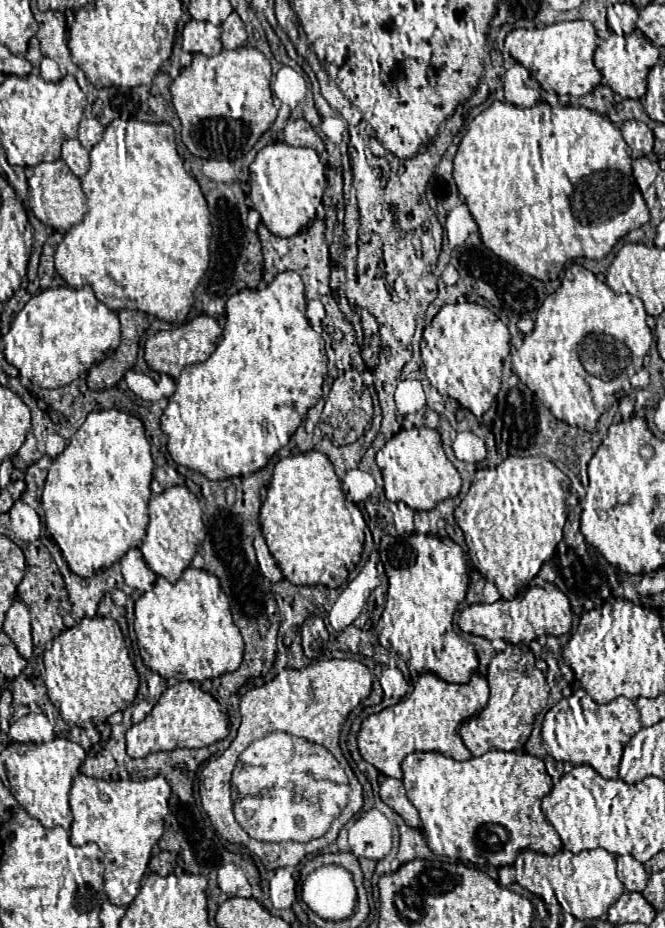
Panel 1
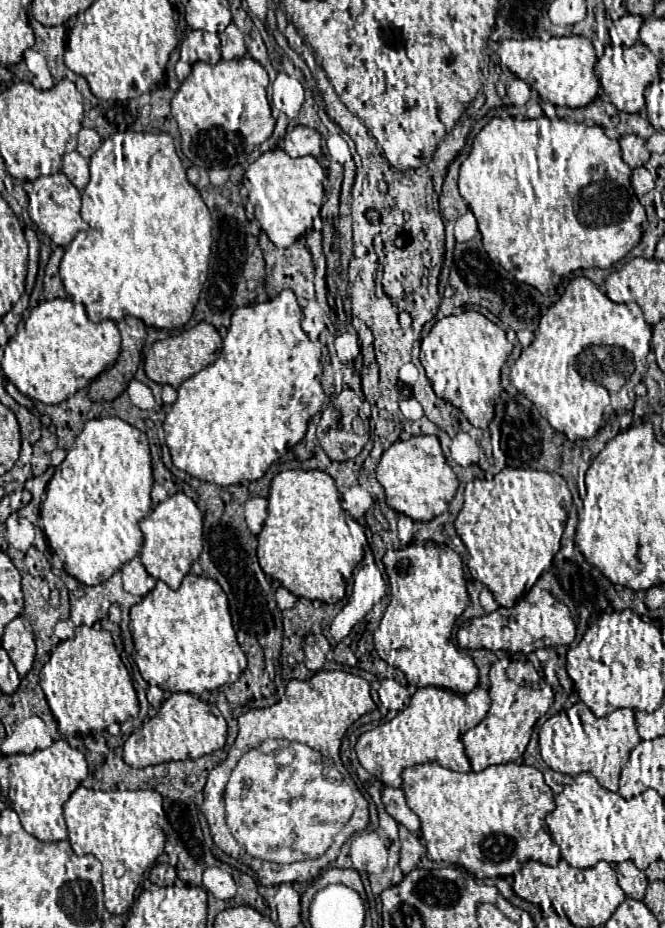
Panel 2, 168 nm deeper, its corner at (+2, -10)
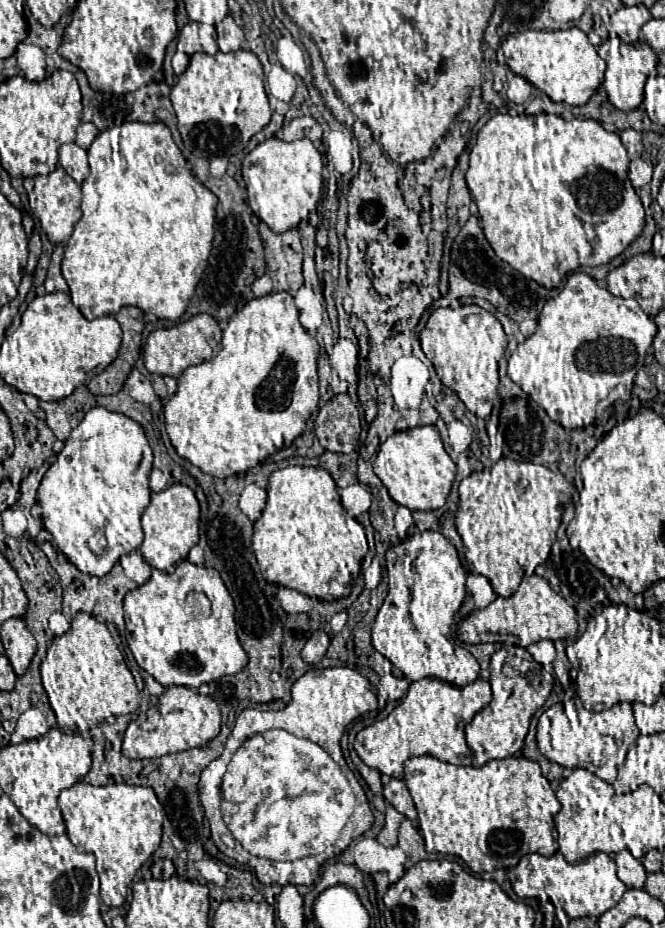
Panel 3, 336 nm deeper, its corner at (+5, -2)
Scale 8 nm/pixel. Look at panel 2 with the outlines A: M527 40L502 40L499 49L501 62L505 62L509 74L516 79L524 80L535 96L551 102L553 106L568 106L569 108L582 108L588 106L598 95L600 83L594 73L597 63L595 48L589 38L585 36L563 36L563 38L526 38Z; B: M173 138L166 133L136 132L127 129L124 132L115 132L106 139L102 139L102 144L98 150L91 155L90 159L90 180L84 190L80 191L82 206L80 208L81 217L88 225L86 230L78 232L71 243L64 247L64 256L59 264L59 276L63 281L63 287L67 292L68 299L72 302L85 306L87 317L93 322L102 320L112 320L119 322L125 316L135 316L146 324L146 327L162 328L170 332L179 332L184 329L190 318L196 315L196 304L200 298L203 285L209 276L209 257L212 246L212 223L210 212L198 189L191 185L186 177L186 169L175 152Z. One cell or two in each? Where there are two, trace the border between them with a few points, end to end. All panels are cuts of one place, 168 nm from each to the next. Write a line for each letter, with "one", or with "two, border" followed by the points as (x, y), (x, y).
A: one
B: one

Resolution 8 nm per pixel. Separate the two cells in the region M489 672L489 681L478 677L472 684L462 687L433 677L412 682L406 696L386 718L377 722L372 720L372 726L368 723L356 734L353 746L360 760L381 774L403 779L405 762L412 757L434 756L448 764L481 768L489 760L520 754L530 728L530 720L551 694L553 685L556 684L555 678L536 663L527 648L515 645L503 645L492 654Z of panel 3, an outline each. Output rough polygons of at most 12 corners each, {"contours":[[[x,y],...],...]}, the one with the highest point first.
{"contours":[[[527,648],[489,664],[492,701],[465,728],[473,767],[520,754],[556,684]],[[414,681],[353,741],[403,779],[409,758],[473,765],[465,728],[490,682]]]}

